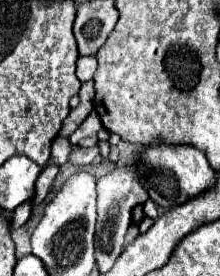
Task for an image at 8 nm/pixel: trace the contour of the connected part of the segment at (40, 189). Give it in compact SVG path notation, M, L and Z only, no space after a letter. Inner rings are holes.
M48 163L48 167L46 167L40 174L35 183L36 187L33 206L37 206L43 202L58 174L58 171L59 171L58 165Z

